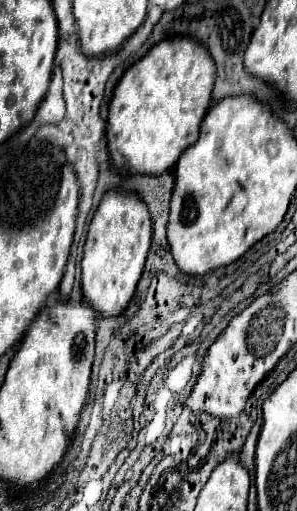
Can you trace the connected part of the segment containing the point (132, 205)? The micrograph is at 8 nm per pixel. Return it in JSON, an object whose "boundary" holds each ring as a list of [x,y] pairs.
{"boundary":[[[123,190],[105,192],[89,224],[85,252],[81,260],[83,296],[97,314],[119,316],[129,304],[135,286],[141,278],[145,258],[149,254],[151,232],[153,232],[151,214],[147,212],[147,204],[139,200],[139,196]]]}

